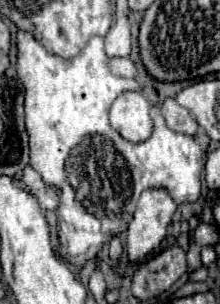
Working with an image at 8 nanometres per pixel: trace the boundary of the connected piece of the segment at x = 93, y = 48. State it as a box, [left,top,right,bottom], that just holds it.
[16,31,202,269]

